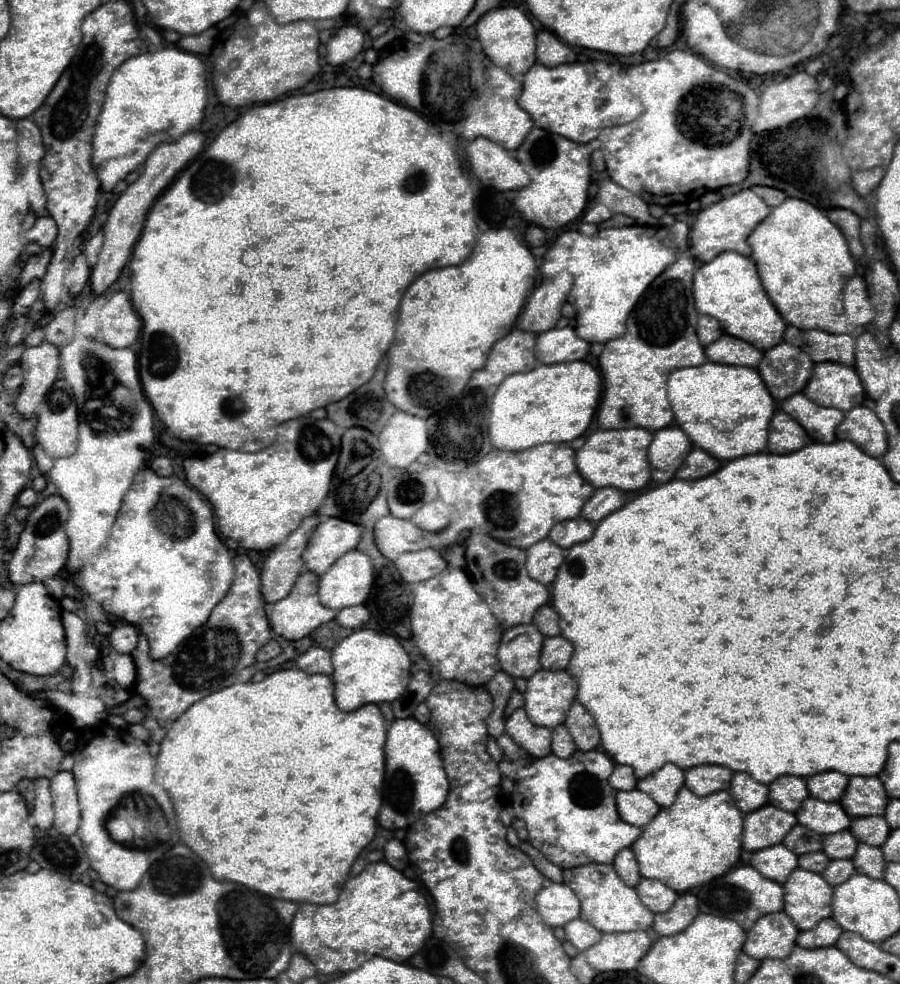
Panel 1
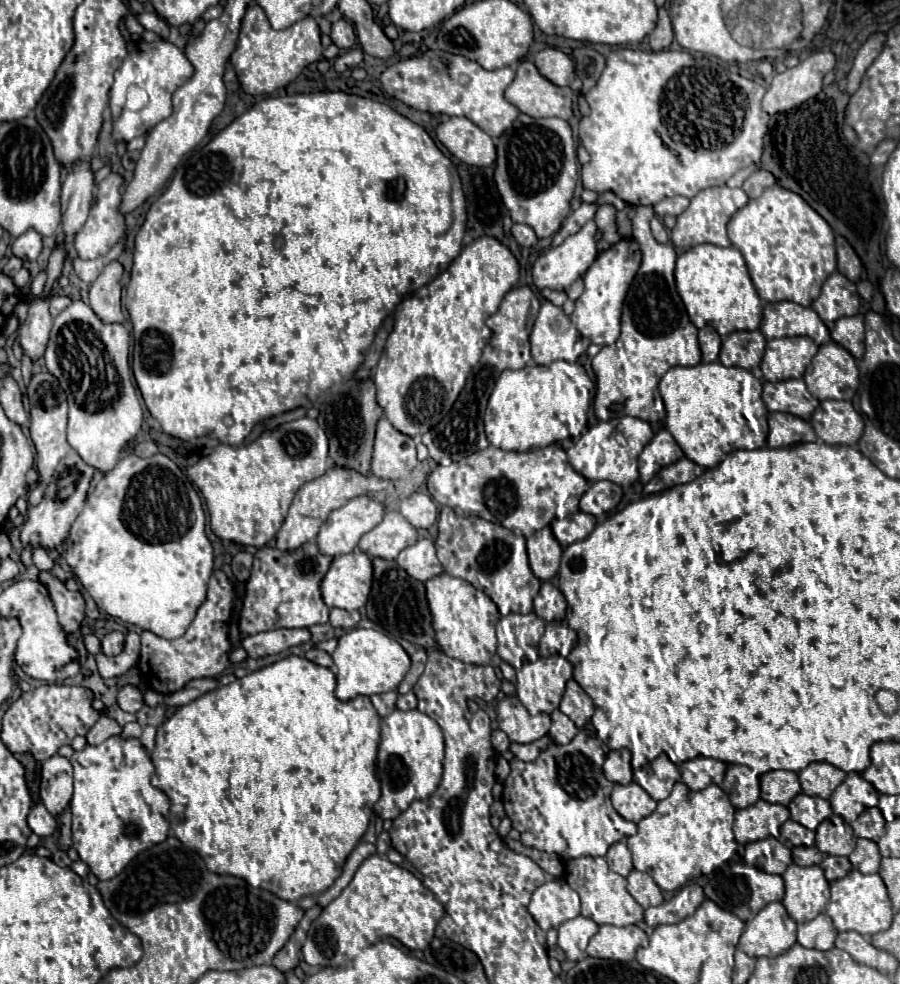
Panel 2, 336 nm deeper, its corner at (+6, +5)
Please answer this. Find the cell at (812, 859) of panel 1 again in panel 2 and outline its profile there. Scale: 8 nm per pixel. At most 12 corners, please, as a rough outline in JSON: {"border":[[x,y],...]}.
{"border":[[816,846],[792,848],[798,866],[820,864],[824,854]]}

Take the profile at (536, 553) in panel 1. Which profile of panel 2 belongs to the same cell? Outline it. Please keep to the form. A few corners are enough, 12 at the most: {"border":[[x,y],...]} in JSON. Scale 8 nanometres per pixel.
{"border":[[546,526],[526,540],[538,580],[558,572],[562,548]]}

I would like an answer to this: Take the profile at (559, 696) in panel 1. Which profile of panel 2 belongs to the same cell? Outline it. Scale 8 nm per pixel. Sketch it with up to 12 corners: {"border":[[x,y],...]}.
{"border":[[562,656],[538,658],[516,674],[516,696],[552,714],[573,677]]}

